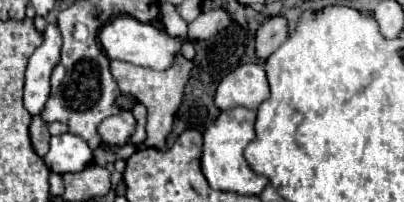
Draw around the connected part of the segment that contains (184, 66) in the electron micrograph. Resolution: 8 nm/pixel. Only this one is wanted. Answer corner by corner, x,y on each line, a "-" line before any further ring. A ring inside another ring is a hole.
177,54
173,66
167,68
167,70
161,70
161,72
157,72
153,68
135,66
135,64
129,64
129,62
111,60
111,74
113,74
119,90
123,94
133,94
149,110
147,140
145,140
147,146
151,146
151,148
163,148
165,146
165,138
171,132
175,112
177,112
177,108
181,104
181,98
183,98
183,88
189,80
189,70
191,70
191,60
183,58
183,54

